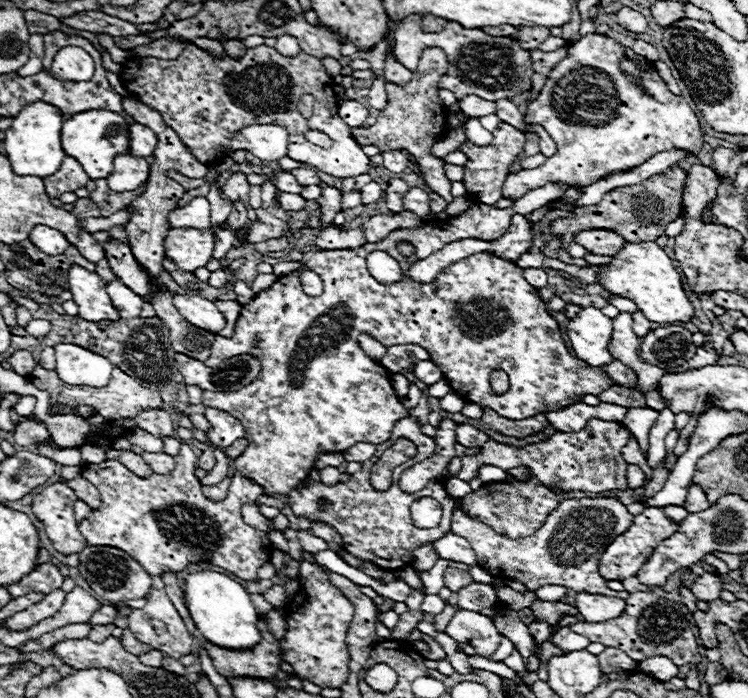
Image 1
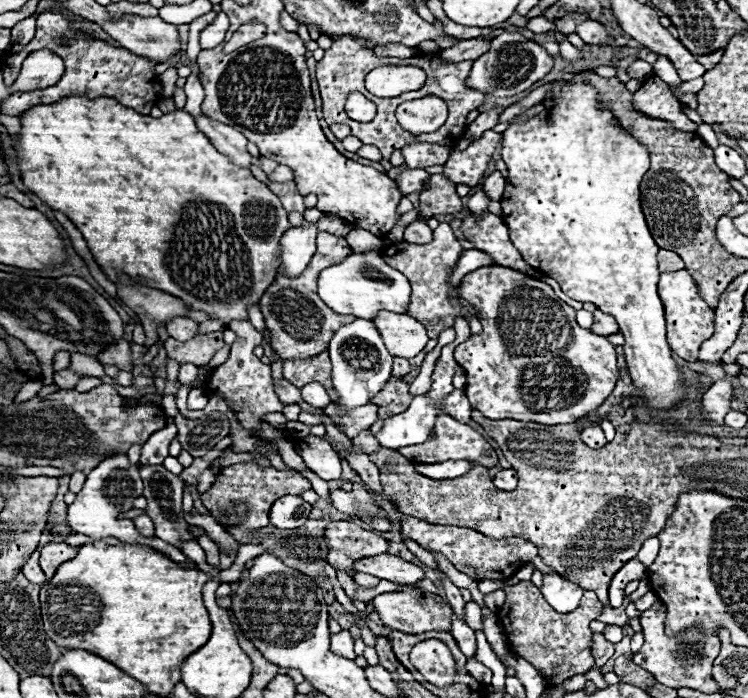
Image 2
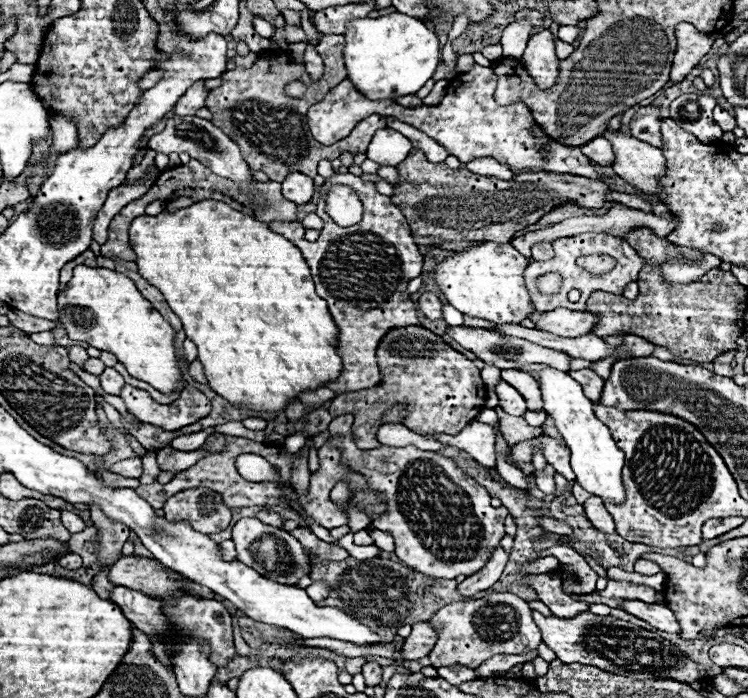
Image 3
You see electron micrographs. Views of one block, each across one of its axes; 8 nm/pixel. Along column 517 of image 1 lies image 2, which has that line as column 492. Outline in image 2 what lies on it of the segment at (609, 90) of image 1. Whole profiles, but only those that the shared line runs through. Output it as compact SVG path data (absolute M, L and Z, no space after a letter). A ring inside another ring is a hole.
M494 170L492 174L485 178L484 192L490 196L490 200L500 202L500 198L502 198L504 193L504 184L506 184L504 176L498 170Z

